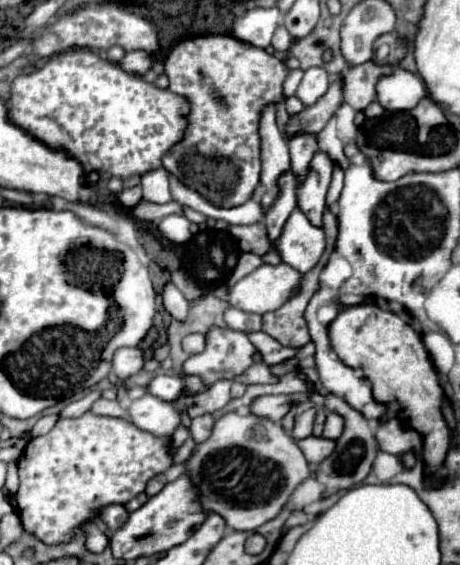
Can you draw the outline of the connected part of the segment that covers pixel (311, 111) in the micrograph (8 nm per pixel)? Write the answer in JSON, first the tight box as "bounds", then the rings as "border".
{"bounds":[288,74,342,134],"border":[[[338,74],[330,84],[328,92],[314,106],[308,106],[302,114],[290,118],[288,132],[296,134],[304,130],[304,132],[318,134],[328,124],[328,120],[336,114],[340,104],[342,104],[342,76]]]}

